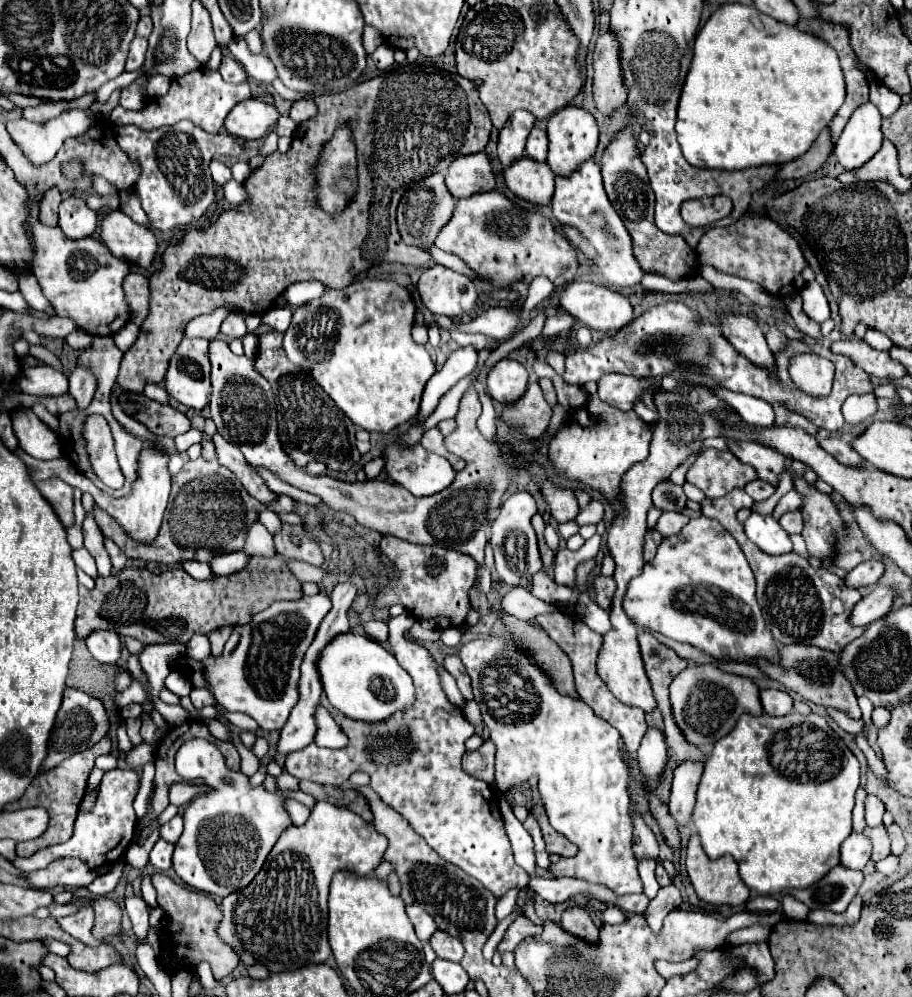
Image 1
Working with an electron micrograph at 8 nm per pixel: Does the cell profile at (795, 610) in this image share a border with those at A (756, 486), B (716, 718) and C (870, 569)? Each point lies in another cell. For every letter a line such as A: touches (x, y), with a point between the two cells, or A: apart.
A: touches (749, 495)
B: apart
C: touches (849, 586)

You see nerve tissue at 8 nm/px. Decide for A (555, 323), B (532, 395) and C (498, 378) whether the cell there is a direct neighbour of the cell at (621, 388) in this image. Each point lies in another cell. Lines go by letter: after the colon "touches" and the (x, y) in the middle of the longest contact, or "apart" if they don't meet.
A: apart
B: apart
C: apart

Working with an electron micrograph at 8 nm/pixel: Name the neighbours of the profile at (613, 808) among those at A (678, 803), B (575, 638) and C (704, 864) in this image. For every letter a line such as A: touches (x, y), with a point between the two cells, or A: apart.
A: apart
B: touches (604, 720)
C: apart

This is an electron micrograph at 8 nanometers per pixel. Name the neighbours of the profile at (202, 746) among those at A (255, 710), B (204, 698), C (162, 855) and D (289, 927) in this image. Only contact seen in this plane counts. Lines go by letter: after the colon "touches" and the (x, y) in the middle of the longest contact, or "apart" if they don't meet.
A: apart
B: apart
C: touches (171, 855)
D: touches (262, 865)

